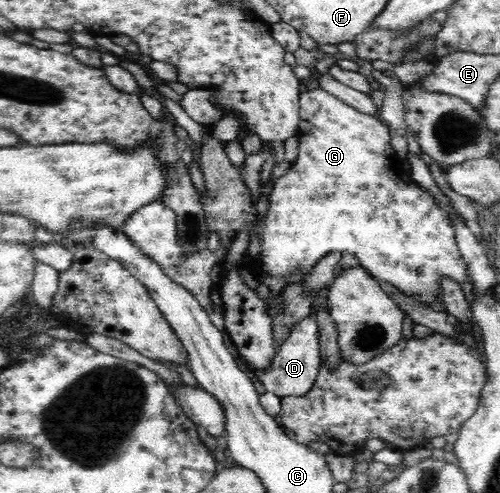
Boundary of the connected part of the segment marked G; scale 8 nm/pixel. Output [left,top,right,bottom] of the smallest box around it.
[260,88,468,309]

